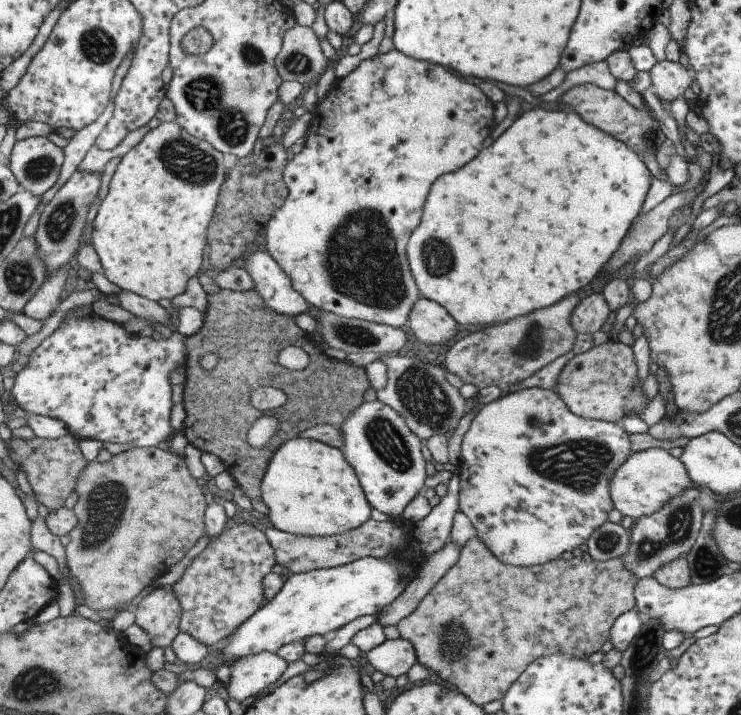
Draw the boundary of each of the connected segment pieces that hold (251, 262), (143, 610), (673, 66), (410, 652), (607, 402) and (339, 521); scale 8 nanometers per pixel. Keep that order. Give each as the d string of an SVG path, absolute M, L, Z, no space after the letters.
M257 251L246 257L246 269L267 308L283 316L298 316L312 311L310 302L295 290L293 282L269 251Z
M169 586L155 588L145 596L135 612L135 624L123 633L135 646L167 648L179 636L182 603Z
M662 59L656 62L648 72L651 80L650 89L659 102L673 102L692 84L688 70L679 62Z
M399 637L387 639L381 646L366 654L368 662L384 676L399 678L417 664L417 652L413 642Z
M607 340L583 353L575 354L573 360L562 369L555 389L566 400L570 409L584 419L623 422L627 414L640 416L647 408L652 407L651 400L645 397L639 382L639 354L635 354L635 346L627 346L619 341Z
M293 437L277 449L263 479L263 500L270 507L270 522L276 529L303 536L339 536L369 521L373 507L366 497L362 482L342 448L329 446L321 440Z

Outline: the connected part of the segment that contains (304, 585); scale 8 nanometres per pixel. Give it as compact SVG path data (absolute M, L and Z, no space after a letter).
M452 473L448 493L434 506L427 518L414 524L411 531L413 548L405 550L403 558L369 556L335 568L288 575L281 592L273 600L268 600L265 606L239 626L235 634L227 638L225 646L219 650L221 662L231 666L239 658L250 657L251 654L277 653L277 650L291 642L303 641L315 635L330 637L336 630L360 616L378 615L403 594L423 564L427 564L429 558L435 558L435 554L447 546L455 520L453 516L457 516L460 511L459 492L460 474Z

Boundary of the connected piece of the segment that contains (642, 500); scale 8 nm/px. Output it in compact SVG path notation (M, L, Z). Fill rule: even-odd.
M661 448L631 452L631 456L619 466L619 470L615 470L614 477L610 480L615 510L619 510L623 516L629 516L633 521L642 516L651 516L665 502L694 486L681 461Z

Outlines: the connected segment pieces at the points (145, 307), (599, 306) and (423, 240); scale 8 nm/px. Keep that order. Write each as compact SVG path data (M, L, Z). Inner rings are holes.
M123 291L118 294L120 306L141 319L167 326L170 323L170 316L167 310L160 306L157 301L139 296L131 291Z
M593 293L579 300L571 314L571 326L575 327L575 334L593 334L601 328L609 314L609 306L603 296Z
M535 107L535 109L525 112L523 116L519 116L519 118L515 120L515 124L513 124L513 126L511 126L511 128L509 128L509 130L507 130L501 138L497 138L497 140L495 140L495 144L493 144L493 146L485 148L482 152L483 154L479 153L479 158L475 158L474 161L466 164L463 168L459 168L457 172L444 174L441 178L438 178L438 180L435 181L429 196L427 196L426 209L423 210L421 224L419 224L418 229L411 235L410 244L408 245L408 257L410 258L411 270L416 282L418 283L419 290L422 291L422 296L441 304L441 306L445 307L449 311L449 314L451 314L451 316L453 316L459 324L463 324L463 326L492 327L493 324L500 325L508 321L514 321L519 317L524 317L540 309L557 304L559 301L573 295L577 290L584 289L583 286L589 284L593 276L597 276L599 270L602 269L607 261L610 260L611 254L613 254L622 244L623 237L625 237L630 230L630 225L639 215L641 204L643 204L643 200L645 200L645 194L647 194L647 189L649 188L653 177L645 167L643 161L641 161L641 158L636 155L634 151L626 145L626 143L609 136L606 132L599 130L599 127L591 126L591 123L587 123L580 115L575 114L575 110L565 113L561 110L545 110L545 108L542 107Z

